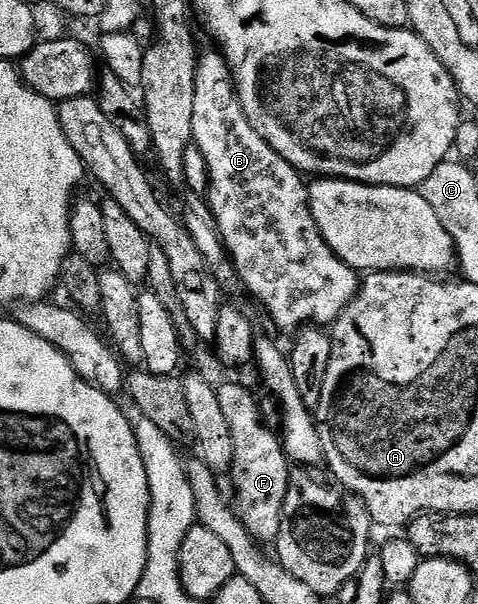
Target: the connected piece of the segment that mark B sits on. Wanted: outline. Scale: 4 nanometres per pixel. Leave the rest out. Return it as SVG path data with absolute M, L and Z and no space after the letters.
M211 48L199 55L196 63L196 75L194 76L194 128L192 129L192 140L198 149L202 152L202 160L208 169L208 188L206 191L206 203L212 210L216 227L220 233L220 238L224 242L224 247L228 250L228 256L232 260L232 267L236 270L236 276L239 285L244 285L258 301L264 305L266 313L272 317L272 322L280 330L299 331L306 326L318 326L321 328L331 327L332 323L344 313L344 310L350 304L350 300L354 300L357 290L360 288L361 279L358 277L357 271L347 266L339 256L333 252L326 244L326 240L320 232L318 232L318 224L314 224L314 216L308 207L308 186L302 177L301 171L295 170L289 162L282 160L282 156L278 156L278 152L274 152L274 148L270 148L270 144L266 144L266 140L262 140L262 136L258 136L258 132L254 132L254 128L250 128L250 120L246 120L246 116L242 112L242 104L240 97L236 95L236 86L232 83L232 74L229 72L228 65L224 60L224 55L219 49Z

